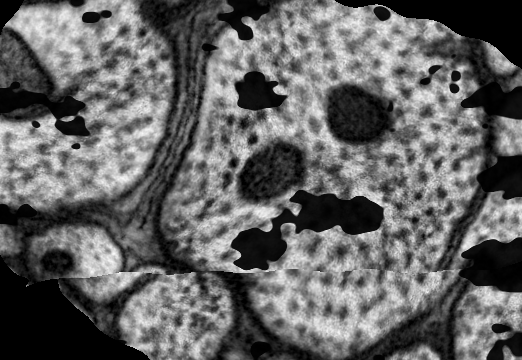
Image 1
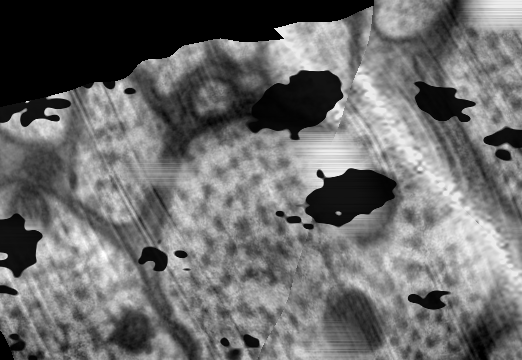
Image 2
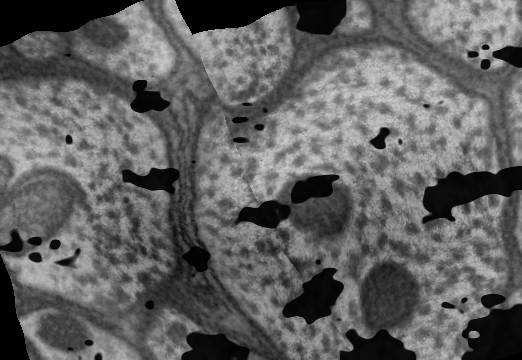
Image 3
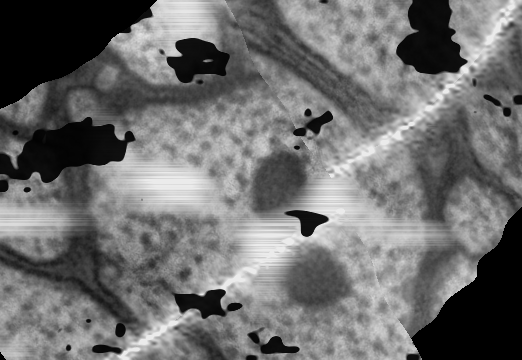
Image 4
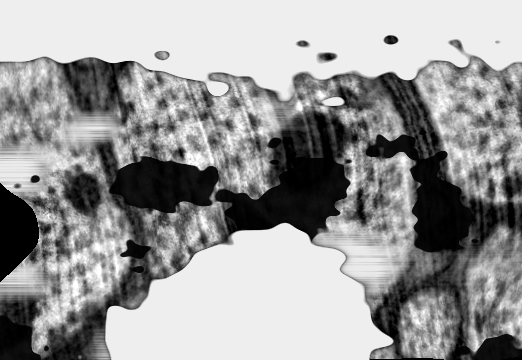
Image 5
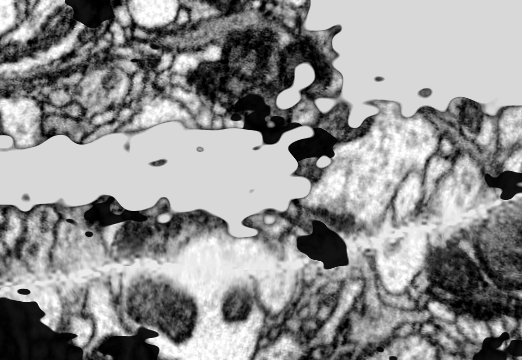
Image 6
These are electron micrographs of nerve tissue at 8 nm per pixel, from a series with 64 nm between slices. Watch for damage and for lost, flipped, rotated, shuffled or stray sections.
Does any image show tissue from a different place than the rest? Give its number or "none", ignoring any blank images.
6

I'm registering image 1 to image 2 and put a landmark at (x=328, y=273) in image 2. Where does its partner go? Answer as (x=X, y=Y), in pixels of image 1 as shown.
(x=346, y=161)

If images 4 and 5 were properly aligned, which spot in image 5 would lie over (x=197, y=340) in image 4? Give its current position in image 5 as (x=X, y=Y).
(x=136, y=230)

